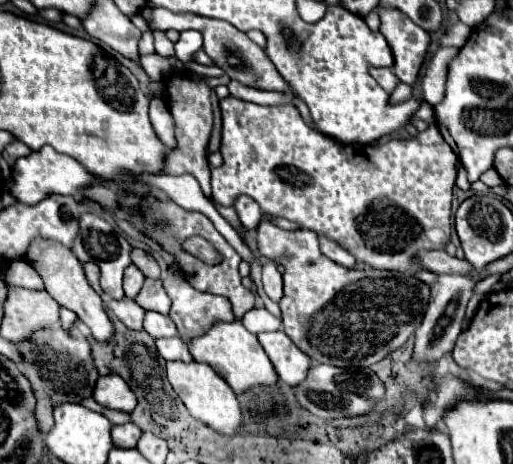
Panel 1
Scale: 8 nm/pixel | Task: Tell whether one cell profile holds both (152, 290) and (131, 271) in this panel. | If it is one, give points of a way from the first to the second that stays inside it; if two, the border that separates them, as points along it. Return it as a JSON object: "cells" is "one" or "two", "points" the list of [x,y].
{"cells":"two","points":[[134,299],[140,293],[140,290],[142,289],[142,286],[145,282],[145,278]]}

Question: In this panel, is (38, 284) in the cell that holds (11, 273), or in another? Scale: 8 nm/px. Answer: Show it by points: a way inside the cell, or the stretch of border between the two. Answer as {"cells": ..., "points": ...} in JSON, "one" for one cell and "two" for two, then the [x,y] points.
{"cells":"one","points":[[26,274]]}

